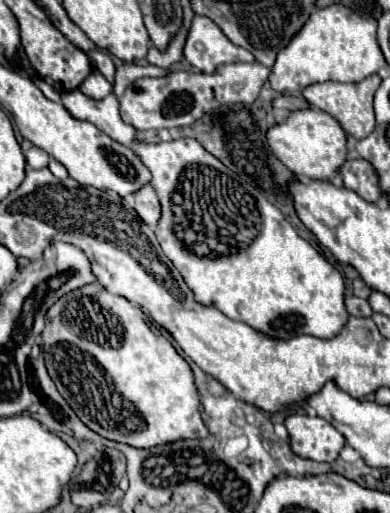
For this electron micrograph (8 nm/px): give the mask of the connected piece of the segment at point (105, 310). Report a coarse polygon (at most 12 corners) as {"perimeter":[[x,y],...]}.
{"perimeter":[[97,282],[49,308],[45,366],[81,422],[207,436],[189,364]]}

